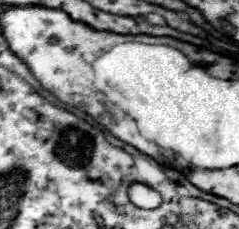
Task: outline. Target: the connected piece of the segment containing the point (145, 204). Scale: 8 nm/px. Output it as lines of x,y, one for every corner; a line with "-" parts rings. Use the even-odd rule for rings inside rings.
132,183
128,189
128,197
136,207
142,207
142,209
156,209
162,203
160,193
144,183

